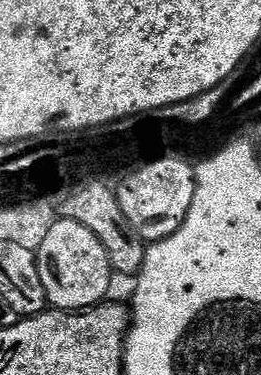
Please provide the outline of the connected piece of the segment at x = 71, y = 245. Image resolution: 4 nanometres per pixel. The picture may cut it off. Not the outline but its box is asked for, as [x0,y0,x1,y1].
[36,217,112,311]

